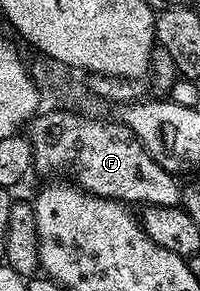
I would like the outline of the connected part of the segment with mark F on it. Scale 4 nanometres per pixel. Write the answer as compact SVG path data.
M59 107L53 110L53 113L37 112L26 125L26 136L32 144L35 172L56 173L69 165L76 169L75 184L87 193L110 197L113 201L123 201L133 206L140 205L139 207L170 207L181 204L181 182L176 182L179 180L152 158L150 151L142 147L134 131L119 123L107 125L92 117L82 117L77 111Z

